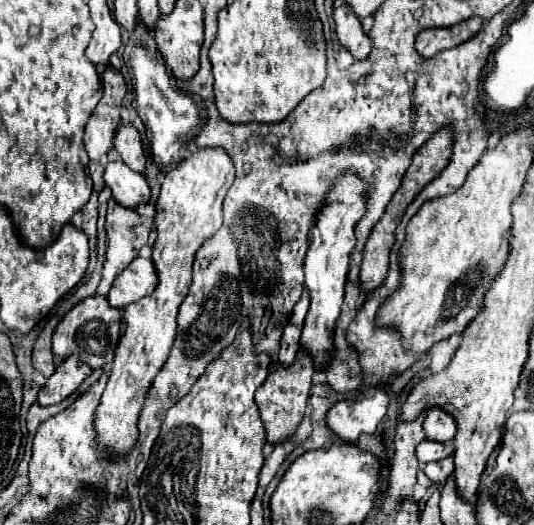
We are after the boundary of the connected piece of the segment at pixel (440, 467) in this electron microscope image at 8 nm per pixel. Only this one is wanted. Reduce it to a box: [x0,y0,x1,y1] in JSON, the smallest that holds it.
[423,456,453,484]

